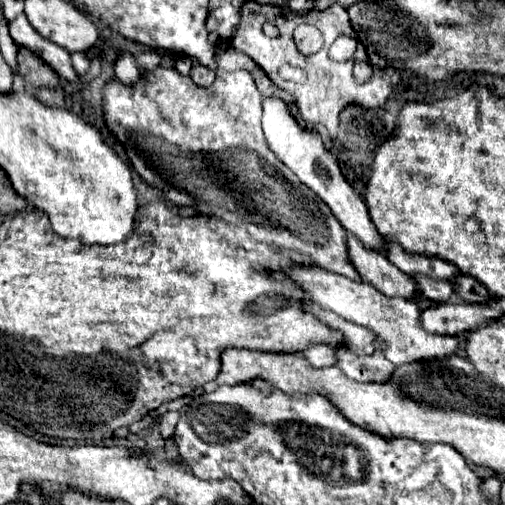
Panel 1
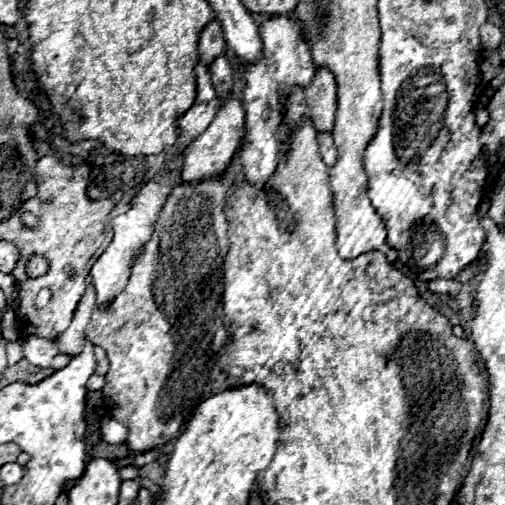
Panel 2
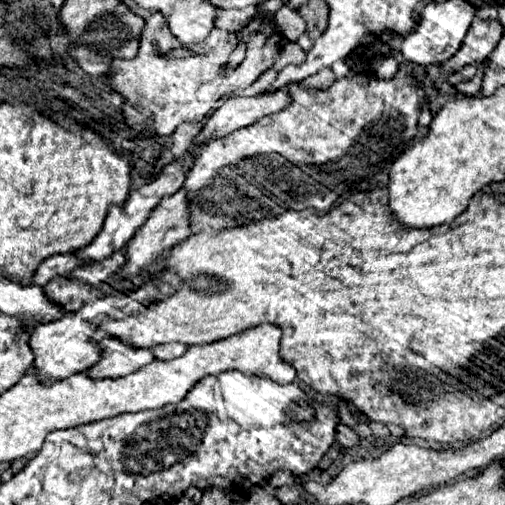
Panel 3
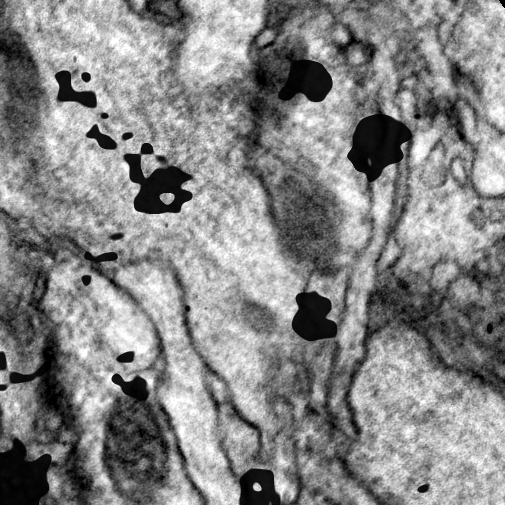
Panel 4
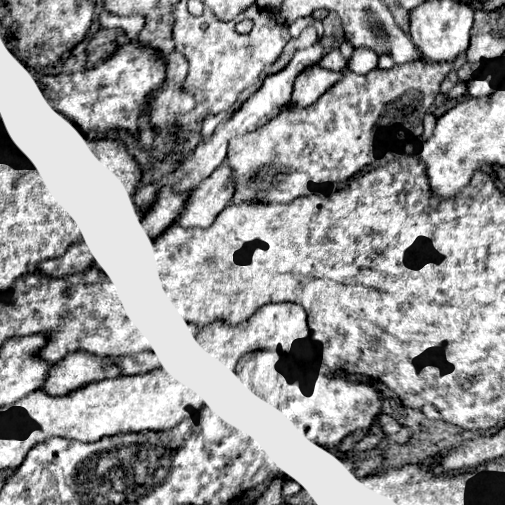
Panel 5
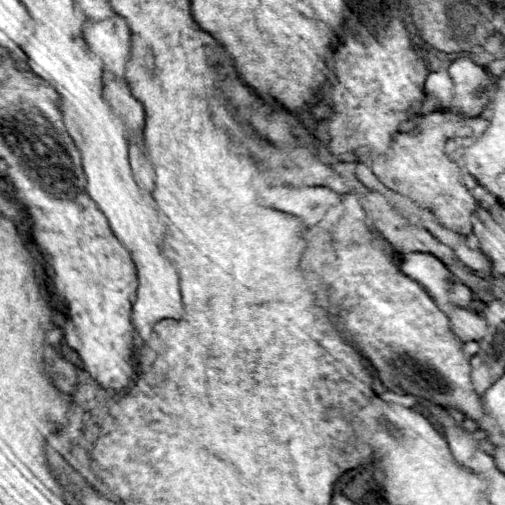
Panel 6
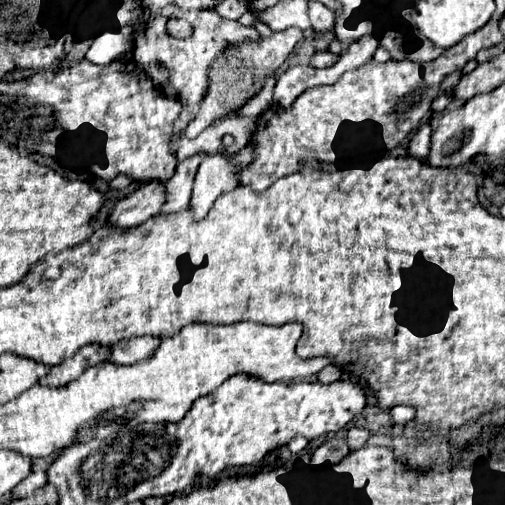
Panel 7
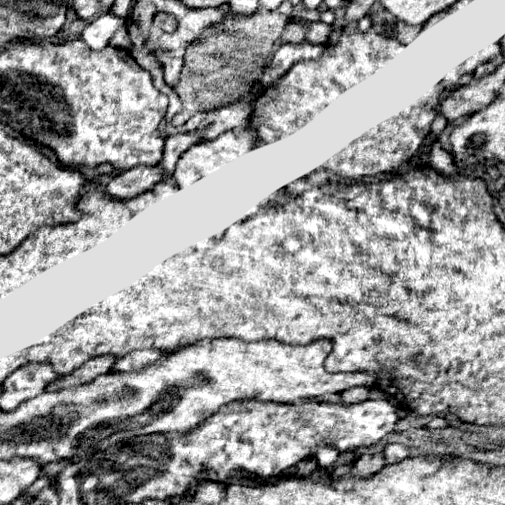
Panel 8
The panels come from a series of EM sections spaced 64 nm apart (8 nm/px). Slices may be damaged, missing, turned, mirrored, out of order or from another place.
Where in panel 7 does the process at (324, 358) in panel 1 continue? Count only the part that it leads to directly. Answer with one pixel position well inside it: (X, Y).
(131, 351)

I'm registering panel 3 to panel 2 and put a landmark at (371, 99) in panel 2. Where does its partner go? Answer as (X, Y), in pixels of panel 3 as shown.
(144, 402)

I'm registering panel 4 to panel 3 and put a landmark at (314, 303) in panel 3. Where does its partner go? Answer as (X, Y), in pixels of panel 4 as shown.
(160, 218)

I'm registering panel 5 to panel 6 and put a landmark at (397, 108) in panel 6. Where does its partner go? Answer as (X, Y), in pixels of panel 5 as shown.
(161, 74)

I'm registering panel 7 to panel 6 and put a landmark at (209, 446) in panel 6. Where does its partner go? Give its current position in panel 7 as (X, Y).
(457, 318)

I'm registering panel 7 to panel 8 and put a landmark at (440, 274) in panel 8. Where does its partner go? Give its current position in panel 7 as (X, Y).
(416, 244)

